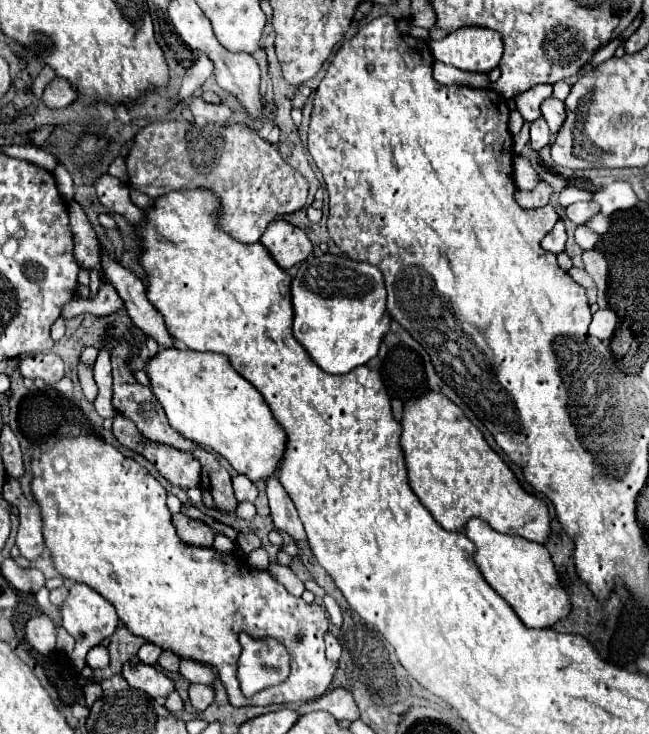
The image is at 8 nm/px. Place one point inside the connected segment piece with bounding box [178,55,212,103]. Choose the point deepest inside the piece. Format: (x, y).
(194, 78)

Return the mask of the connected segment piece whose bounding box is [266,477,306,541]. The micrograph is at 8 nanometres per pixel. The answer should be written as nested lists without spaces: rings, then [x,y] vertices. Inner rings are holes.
[[[270,477],[268,481],[268,499],[270,499],[270,509],[272,509],[272,521],[276,529],[288,533],[294,541],[306,541],[306,533],[302,527],[302,521],[296,513],[294,503],[290,501],[288,493],[284,491],[282,483],[276,477]]]

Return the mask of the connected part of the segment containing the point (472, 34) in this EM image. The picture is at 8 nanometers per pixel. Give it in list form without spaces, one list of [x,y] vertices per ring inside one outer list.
[[[458,29],[440,41],[430,41],[434,57],[460,71],[488,73],[502,57],[502,37],[490,29]]]

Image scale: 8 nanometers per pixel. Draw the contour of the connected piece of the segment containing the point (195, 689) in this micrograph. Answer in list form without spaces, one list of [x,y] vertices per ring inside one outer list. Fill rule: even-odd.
[[[190,685],[188,697],[196,711],[204,711],[214,701],[214,689],[208,685]]]

